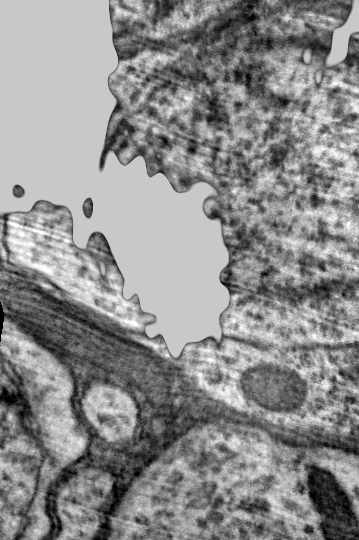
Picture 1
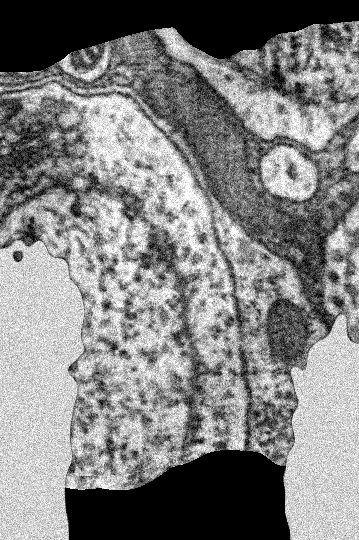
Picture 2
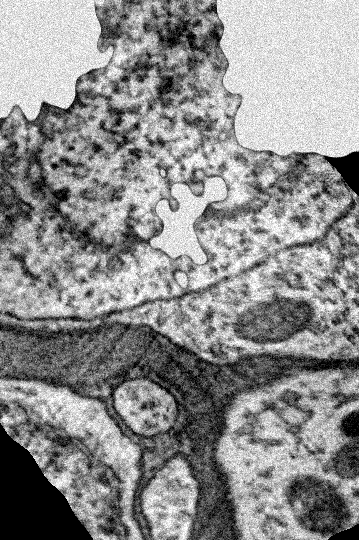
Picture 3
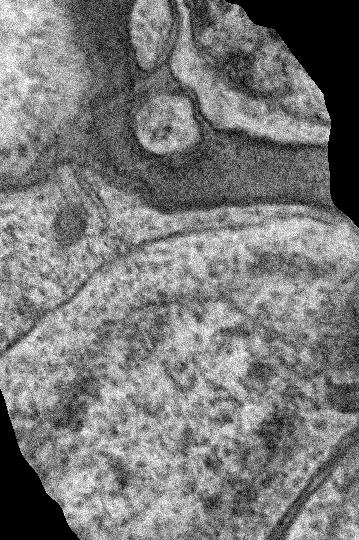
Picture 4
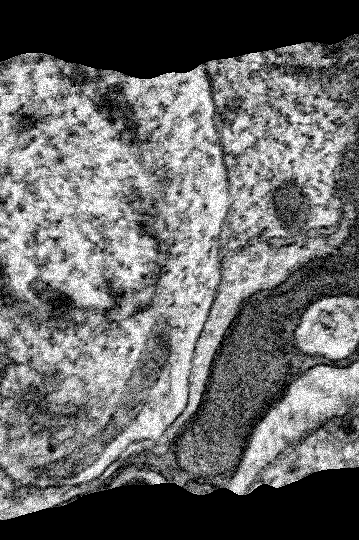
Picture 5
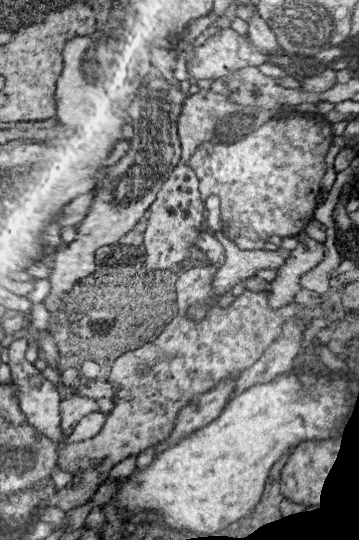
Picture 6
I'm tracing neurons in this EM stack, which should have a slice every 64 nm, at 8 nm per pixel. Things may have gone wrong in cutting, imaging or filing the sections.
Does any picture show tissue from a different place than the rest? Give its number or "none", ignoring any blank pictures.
6

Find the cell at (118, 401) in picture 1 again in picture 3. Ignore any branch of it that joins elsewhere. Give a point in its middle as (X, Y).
(148, 409)

